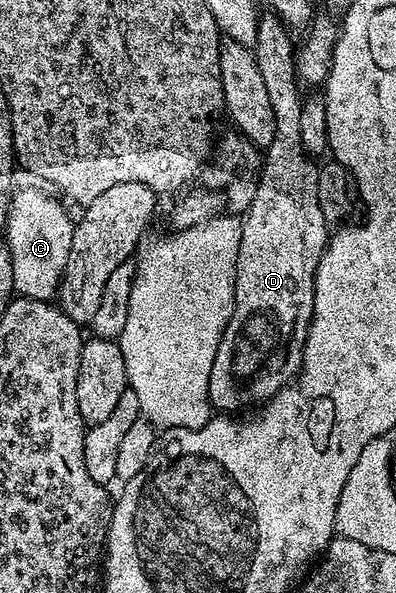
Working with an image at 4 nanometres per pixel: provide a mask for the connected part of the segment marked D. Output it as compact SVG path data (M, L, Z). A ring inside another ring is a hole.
M265 19L257 22L257 39L255 42L255 56L259 75L263 75L263 83L267 83L267 99L271 99L271 107L275 111L275 139L264 150L263 164L259 169L261 182L255 185L255 199L251 199L249 212L244 214L241 221L241 238L239 239L239 255L237 256L237 278L235 279L235 299L233 300L233 314L227 323L227 327L221 336L219 347L215 351L215 363L211 363L211 375L209 376L209 403L217 411L237 411L233 409L245 409L248 405L260 407L286 385L290 384L300 374L301 360L305 350L305 340L309 337L309 324L313 318L313 300L315 299L315 275L319 267L319 259L329 244L331 236L330 226L323 215L323 207L319 207L319 168L318 162L314 160L303 145L303 136L300 134L300 115L303 102L303 89L297 79L297 54L295 52L295 41L284 21L280 19Z

